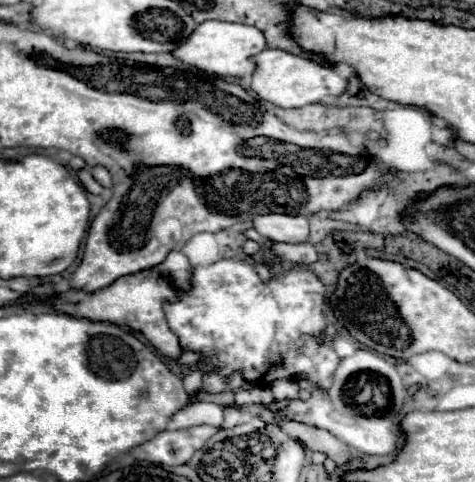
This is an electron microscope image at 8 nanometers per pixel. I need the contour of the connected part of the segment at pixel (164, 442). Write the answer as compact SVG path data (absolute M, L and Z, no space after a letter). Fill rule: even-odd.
M195 425L179 431L161 431L151 441L131 449L131 455L137 461L147 461L155 465L183 465L191 461L193 453L199 451L205 441L215 435L215 431L217 429L211 425Z

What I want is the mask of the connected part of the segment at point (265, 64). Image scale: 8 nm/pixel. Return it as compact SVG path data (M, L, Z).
M265 49L259 55L255 55L251 61L255 63L251 89L259 95L259 99L269 101L277 107L303 107L309 103L319 103L329 95L339 97L347 85L347 79L341 77L333 67L319 65L315 61L279 49Z

